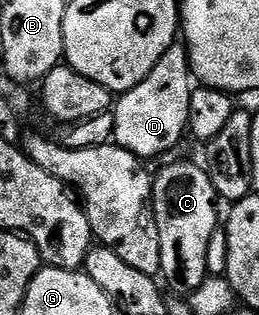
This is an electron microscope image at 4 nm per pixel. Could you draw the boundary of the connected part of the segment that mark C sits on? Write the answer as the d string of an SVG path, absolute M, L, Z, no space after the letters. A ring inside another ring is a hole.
M175 161L167 165L158 174L154 174L151 182L151 210L155 216L155 226L161 239L161 267L159 272L162 280L167 280L167 285L175 293L189 295L201 287L209 276L205 263L208 254L209 239L217 232L221 225L219 209L215 206L217 194L213 183L209 179L206 168L202 164L194 165L191 161Z

